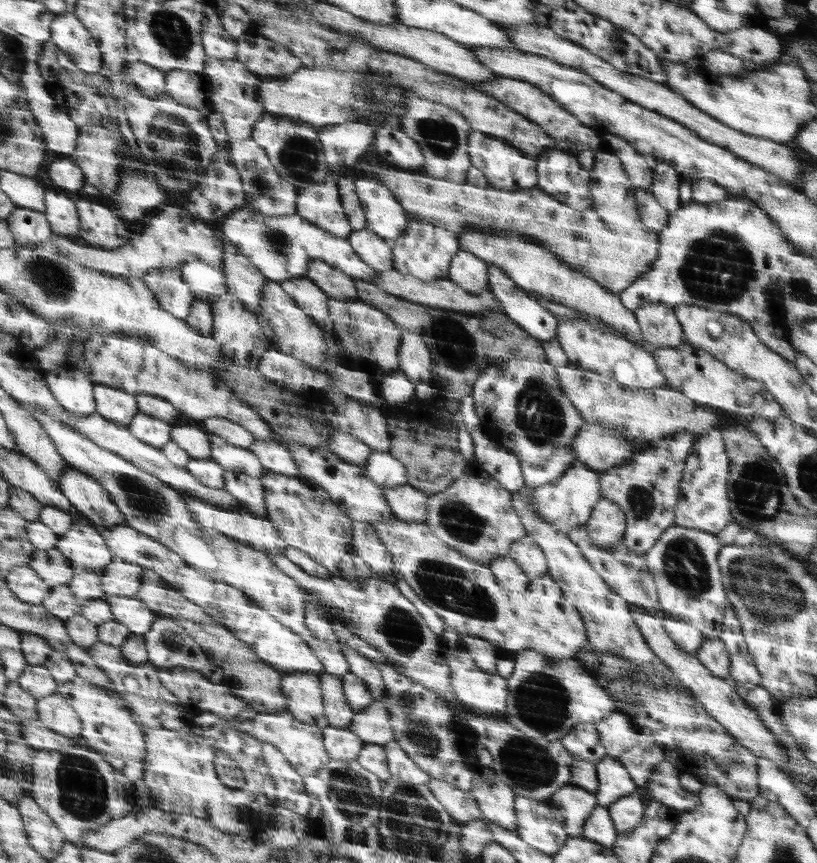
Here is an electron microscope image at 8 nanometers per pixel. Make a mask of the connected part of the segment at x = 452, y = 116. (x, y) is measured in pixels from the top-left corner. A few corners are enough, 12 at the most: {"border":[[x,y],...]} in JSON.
{"border":[[410,94],[399,118],[434,178],[466,182],[471,126]]}

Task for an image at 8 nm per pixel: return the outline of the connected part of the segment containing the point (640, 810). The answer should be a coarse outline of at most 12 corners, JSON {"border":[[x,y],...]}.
{"border":[[635,792],[607,808],[618,835],[643,820]]}

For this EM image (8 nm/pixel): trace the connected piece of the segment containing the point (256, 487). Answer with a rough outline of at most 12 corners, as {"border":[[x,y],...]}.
{"border":[[228,471],[225,489],[244,510],[268,519],[259,478]]}

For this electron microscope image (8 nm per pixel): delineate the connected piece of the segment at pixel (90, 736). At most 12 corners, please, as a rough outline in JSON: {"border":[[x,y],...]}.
{"border":[[84,678],[58,692],[92,748],[146,760],[146,734],[122,696]]}

